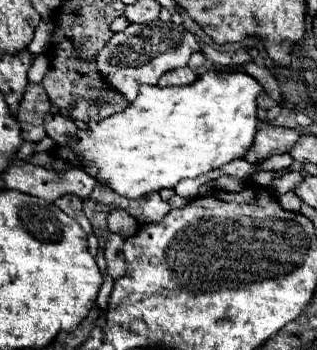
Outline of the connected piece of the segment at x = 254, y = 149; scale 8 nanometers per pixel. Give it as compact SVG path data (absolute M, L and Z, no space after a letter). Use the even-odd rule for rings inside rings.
M261 125L255 139L253 139L253 145L249 147L247 155L243 155L245 161L249 163L259 163L263 159L269 159L271 155L277 155L277 153L285 153L287 149L291 149L297 139L301 135L293 129L285 129L285 127L273 127L273 125Z

